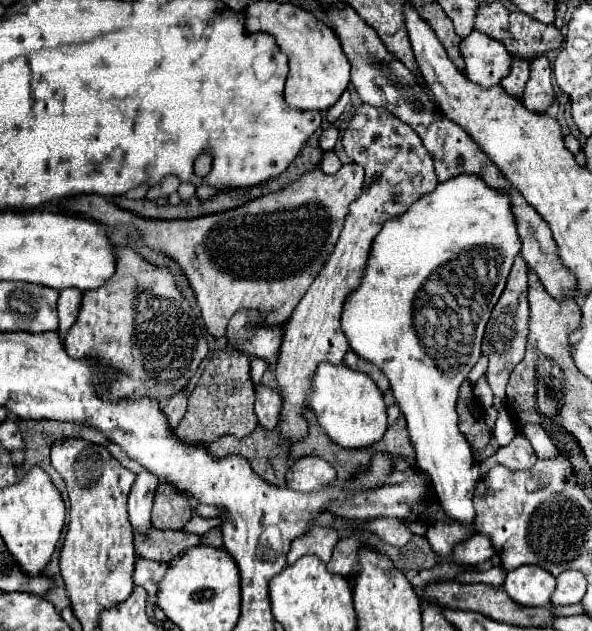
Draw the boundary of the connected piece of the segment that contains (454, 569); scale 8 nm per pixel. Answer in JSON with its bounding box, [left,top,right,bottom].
[342,174,522,581]

